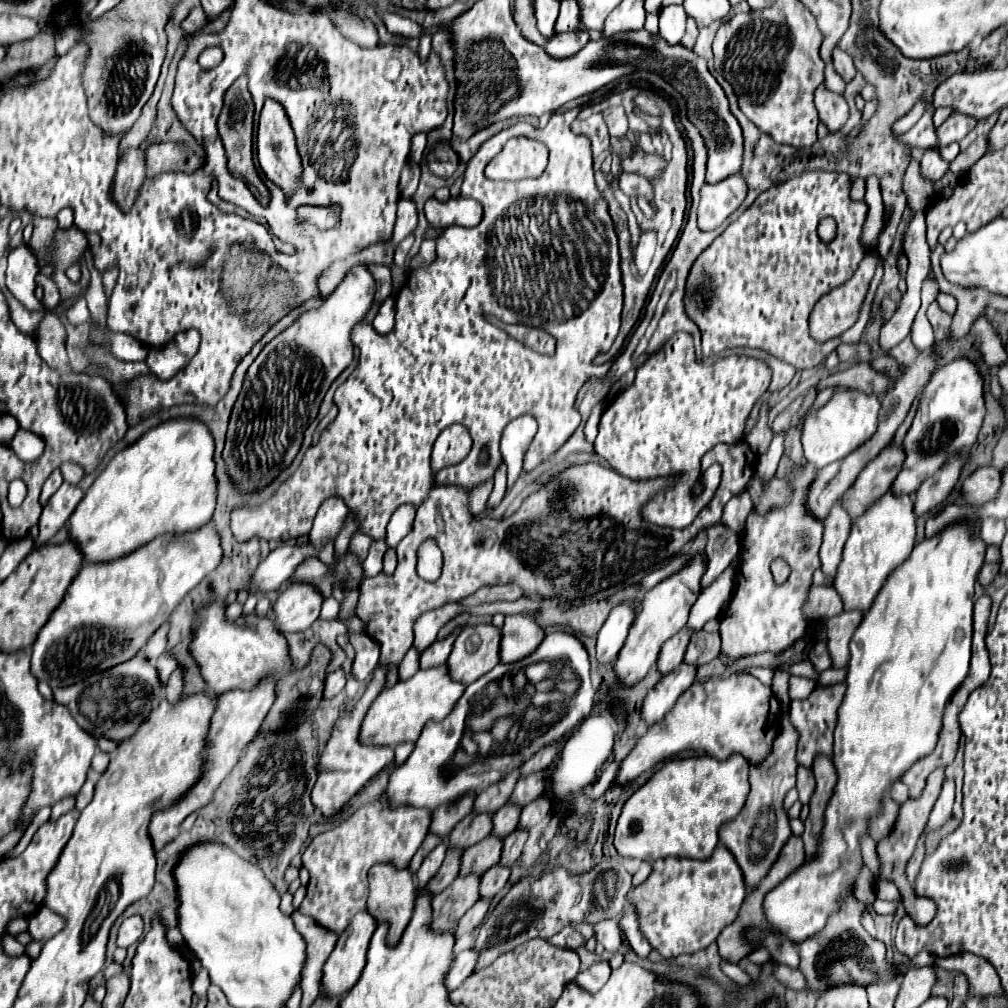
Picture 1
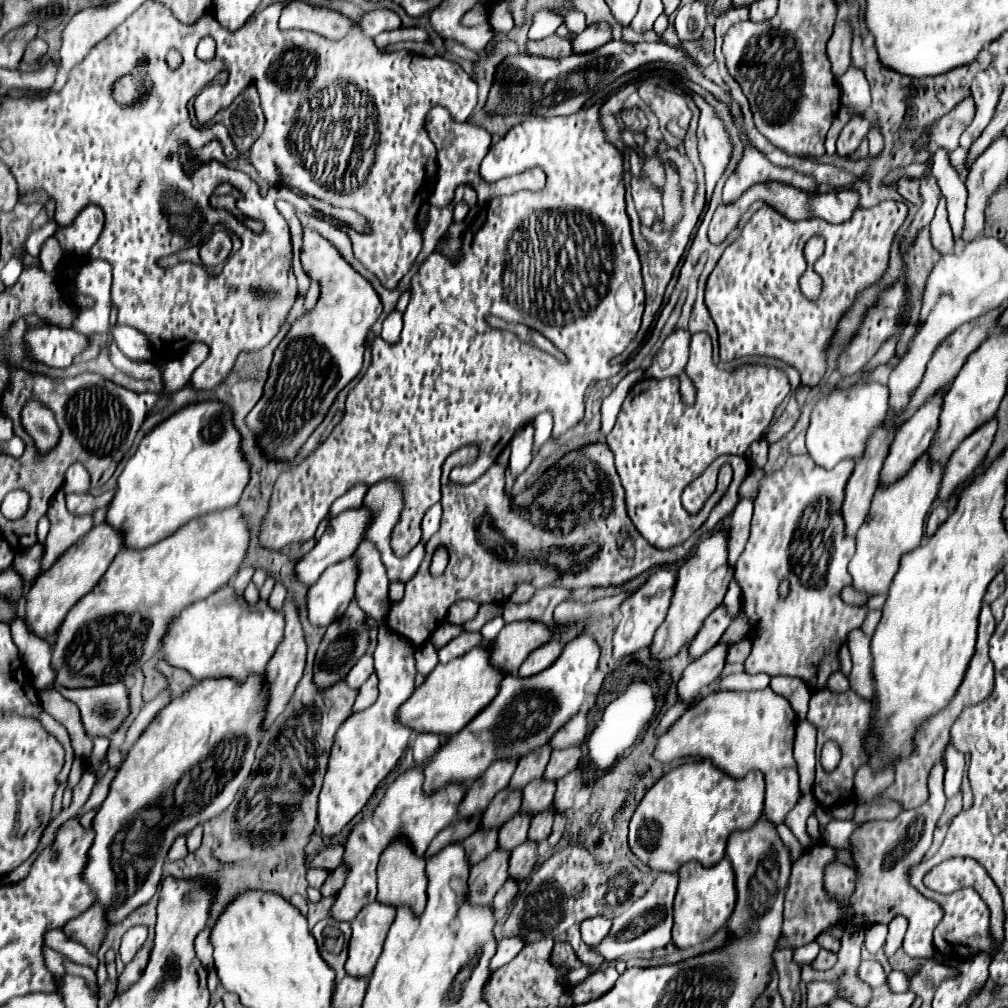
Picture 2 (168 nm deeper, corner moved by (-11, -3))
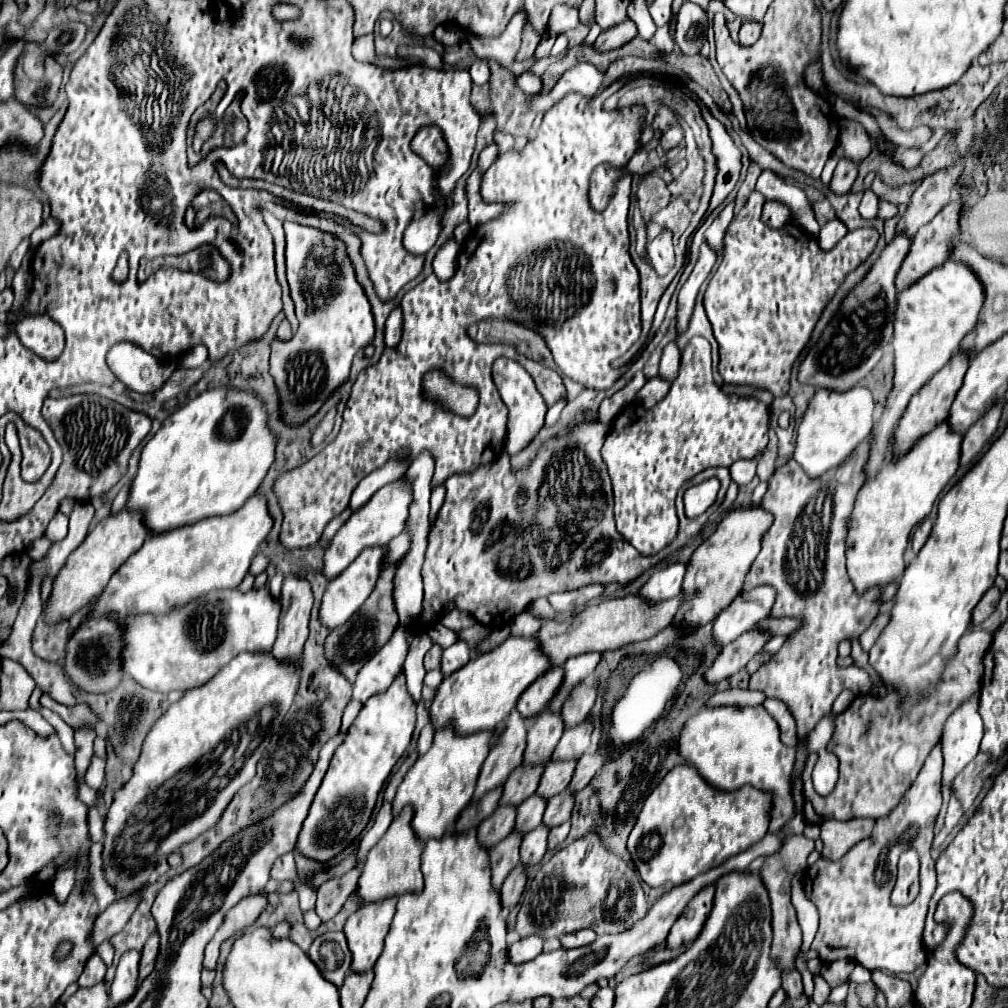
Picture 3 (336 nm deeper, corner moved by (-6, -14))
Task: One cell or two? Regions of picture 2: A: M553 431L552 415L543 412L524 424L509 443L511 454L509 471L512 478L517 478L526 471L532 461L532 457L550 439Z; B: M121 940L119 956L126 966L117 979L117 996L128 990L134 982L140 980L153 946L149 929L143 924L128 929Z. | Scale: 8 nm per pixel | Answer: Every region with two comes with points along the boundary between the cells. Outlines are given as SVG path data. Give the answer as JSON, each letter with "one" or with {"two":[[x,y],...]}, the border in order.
{"A":{"two":[[531,422],[533,427],[531,453],[533,455]]},"B":{"two":[[149,936],[134,956],[125,964]]}}

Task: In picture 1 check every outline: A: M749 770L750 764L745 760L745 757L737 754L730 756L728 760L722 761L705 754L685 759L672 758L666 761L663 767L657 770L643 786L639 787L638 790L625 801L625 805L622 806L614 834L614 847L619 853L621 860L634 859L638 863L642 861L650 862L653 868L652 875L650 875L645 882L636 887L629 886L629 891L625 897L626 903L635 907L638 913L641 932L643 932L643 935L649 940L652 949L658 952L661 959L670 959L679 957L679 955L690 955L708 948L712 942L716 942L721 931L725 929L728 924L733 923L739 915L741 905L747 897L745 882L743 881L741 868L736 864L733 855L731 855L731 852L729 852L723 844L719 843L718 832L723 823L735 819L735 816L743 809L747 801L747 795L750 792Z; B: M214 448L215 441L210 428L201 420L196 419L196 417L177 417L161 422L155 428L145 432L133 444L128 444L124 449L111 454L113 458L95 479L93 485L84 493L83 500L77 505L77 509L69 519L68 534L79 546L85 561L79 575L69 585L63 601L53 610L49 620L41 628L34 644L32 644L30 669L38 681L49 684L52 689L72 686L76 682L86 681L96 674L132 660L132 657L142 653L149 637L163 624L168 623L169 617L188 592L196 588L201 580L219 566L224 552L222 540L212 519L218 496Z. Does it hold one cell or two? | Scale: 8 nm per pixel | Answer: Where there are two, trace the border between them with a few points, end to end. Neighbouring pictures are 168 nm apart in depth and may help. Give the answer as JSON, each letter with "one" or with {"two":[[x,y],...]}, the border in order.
{"A":{"two":[[718,842],[712,853],[705,859],[668,856],[651,862]]},"B":{"two":[[211,519],[195,530],[157,535],[134,550],[115,559],[106,561],[85,560]]}}

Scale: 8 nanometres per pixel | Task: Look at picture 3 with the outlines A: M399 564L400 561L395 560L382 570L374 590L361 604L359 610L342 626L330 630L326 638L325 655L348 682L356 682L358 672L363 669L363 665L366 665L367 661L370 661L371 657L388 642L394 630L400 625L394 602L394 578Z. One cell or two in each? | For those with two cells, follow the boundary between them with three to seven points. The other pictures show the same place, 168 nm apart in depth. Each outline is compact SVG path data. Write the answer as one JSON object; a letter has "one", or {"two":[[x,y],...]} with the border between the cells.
{"A":"one"}

